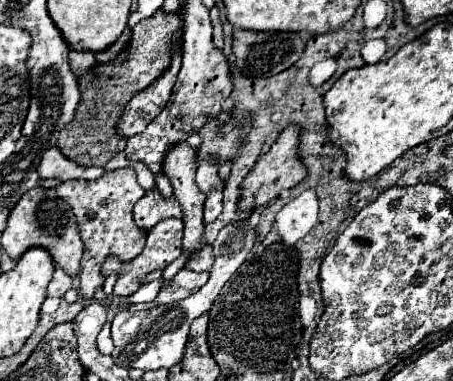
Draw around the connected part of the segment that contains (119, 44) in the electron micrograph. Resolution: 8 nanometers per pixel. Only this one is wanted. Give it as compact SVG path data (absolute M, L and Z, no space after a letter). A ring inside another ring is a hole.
M127 27L125 31L123 31L123 35L113 43L113 45L109 45L107 49L103 49L101 53L97 53L95 57L97 57L97 61L99 63L105 63L105 61L113 61L123 49L125 49L125 45L129 43L129 39L131 39L131 27Z

